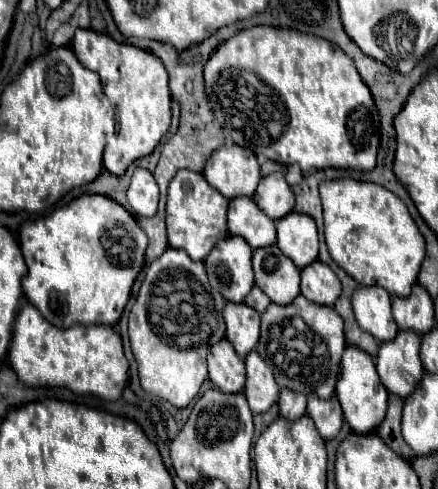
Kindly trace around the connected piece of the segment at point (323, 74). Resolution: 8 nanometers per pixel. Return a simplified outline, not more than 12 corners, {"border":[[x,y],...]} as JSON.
{"border":[[243,29],[205,65],[231,139],[375,167],[379,113],[333,43]]}

